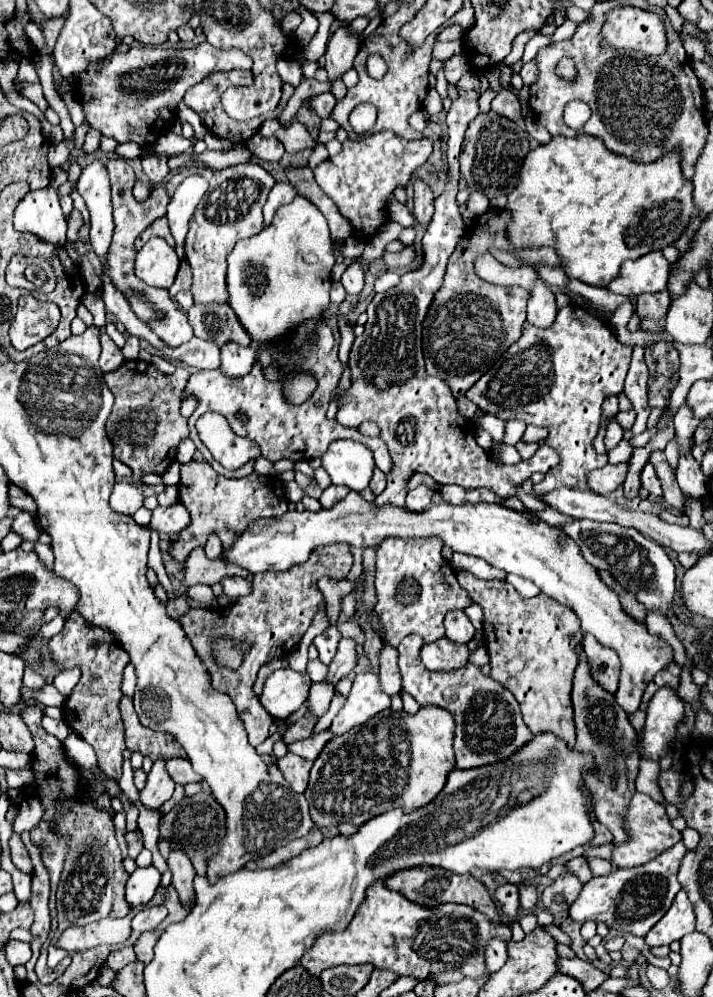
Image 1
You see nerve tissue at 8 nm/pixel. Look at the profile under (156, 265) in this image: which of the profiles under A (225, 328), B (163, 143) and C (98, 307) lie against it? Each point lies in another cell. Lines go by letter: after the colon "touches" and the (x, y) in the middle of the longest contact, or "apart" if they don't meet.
A: apart
B: apart
C: apart

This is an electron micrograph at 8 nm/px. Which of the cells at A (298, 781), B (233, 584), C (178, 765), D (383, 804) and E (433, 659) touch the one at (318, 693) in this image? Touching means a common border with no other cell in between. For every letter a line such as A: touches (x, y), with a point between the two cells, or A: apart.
A: apart
B: apart
C: apart
D: apart
E: apart

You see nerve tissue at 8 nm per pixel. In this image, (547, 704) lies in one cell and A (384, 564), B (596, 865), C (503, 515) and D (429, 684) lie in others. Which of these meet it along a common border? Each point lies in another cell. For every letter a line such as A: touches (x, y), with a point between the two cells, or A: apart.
A: touches (463, 588)
B: apart
C: touches (566, 606)
D: touches (516, 701)

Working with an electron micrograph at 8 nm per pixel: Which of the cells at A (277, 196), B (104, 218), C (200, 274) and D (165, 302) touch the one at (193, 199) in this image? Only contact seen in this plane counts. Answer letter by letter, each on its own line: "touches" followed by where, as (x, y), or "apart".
A: apart
B: apart
C: touches (197, 203)
D: touches (167, 205)

